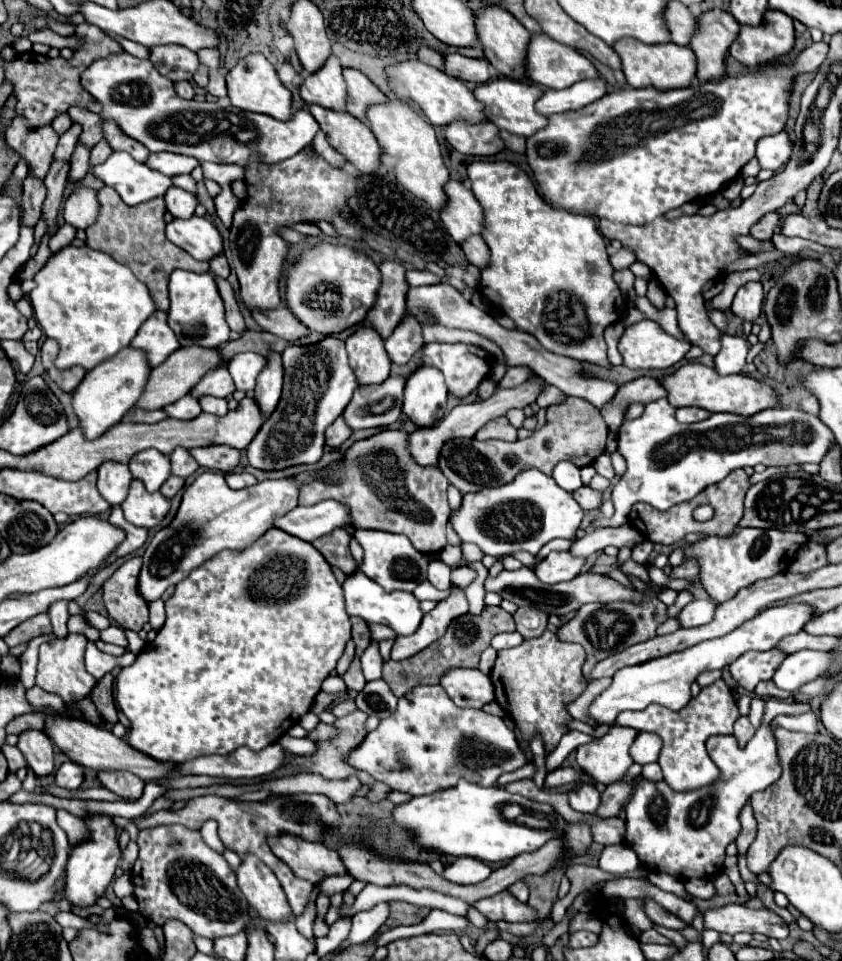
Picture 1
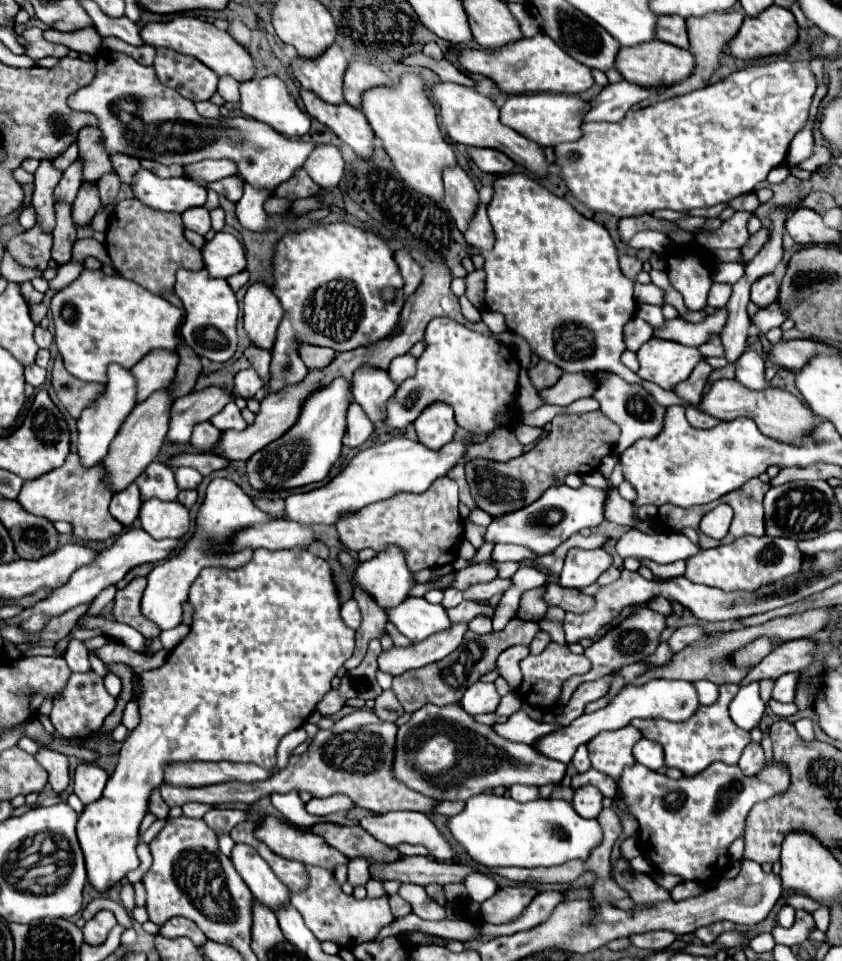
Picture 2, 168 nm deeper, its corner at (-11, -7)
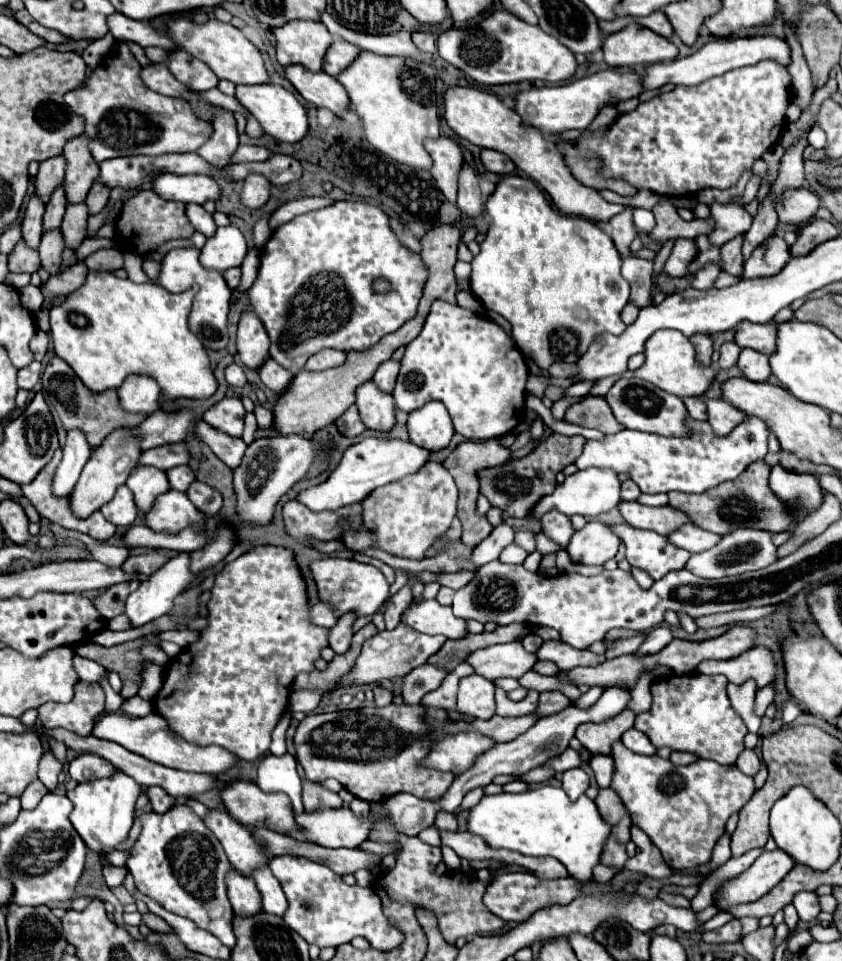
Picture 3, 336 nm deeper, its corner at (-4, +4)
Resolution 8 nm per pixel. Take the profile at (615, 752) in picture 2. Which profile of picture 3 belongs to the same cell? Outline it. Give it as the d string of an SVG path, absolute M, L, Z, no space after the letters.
M631 709L621 711L619 715L601 721L601 723L581 723L577 727L575 737L581 741L583 747L587 747L593 755L609 755L611 745L621 739L621 735L633 727L635 713Z

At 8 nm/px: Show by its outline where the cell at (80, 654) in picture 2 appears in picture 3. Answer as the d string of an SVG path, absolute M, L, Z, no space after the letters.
M75 655L73 665L75 665L75 671L79 673L79 677L81 677L83 681L101 683L101 681L107 677L107 671L105 671L103 667L97 667L97 663L93 663L93 661L89 661L89 659L81 659L79 655Z

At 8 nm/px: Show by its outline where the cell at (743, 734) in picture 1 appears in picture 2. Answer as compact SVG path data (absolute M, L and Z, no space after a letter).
M750 742L750 744L744 748L738 766L742 768L742 772L744 772L746 776L750 776L750 774L756 774L762 764L764 764L764 750L762 750L762 746L756 744L756 742Z

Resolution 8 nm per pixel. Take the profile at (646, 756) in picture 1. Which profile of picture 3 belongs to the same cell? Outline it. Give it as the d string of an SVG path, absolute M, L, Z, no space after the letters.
M637 729L625 731L623 737L621 737L621 741L623 741L625 747L629 747L631 751L635 751L635 753L639 753L639 755L653 755L653 753L657 751L657 749L651 745L651 741L649 741L641 731L637 731Z

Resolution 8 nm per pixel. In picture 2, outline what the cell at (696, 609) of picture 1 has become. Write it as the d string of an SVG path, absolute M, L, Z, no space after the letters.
M694 624L694 626L682 626L682 628L678 628L674 634L672 634L672 638L668 640L668 644L670 644L670 648L674 650L674 652L680 652L680 650L684 650L686 646L690 646L692 642L696 642L696 640L700 640L700 638L704 638L706 634L704 634L704 630L702 630L702 626L698 626L698 624Z

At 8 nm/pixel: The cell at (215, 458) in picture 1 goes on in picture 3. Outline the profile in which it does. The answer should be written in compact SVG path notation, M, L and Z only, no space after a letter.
M173 443L163 447L153 447L149 451L143 451L139 457L139 465L157 467L161 471L173 469L177 465L185 465L189 461L189 453L185 449L185 443Z

